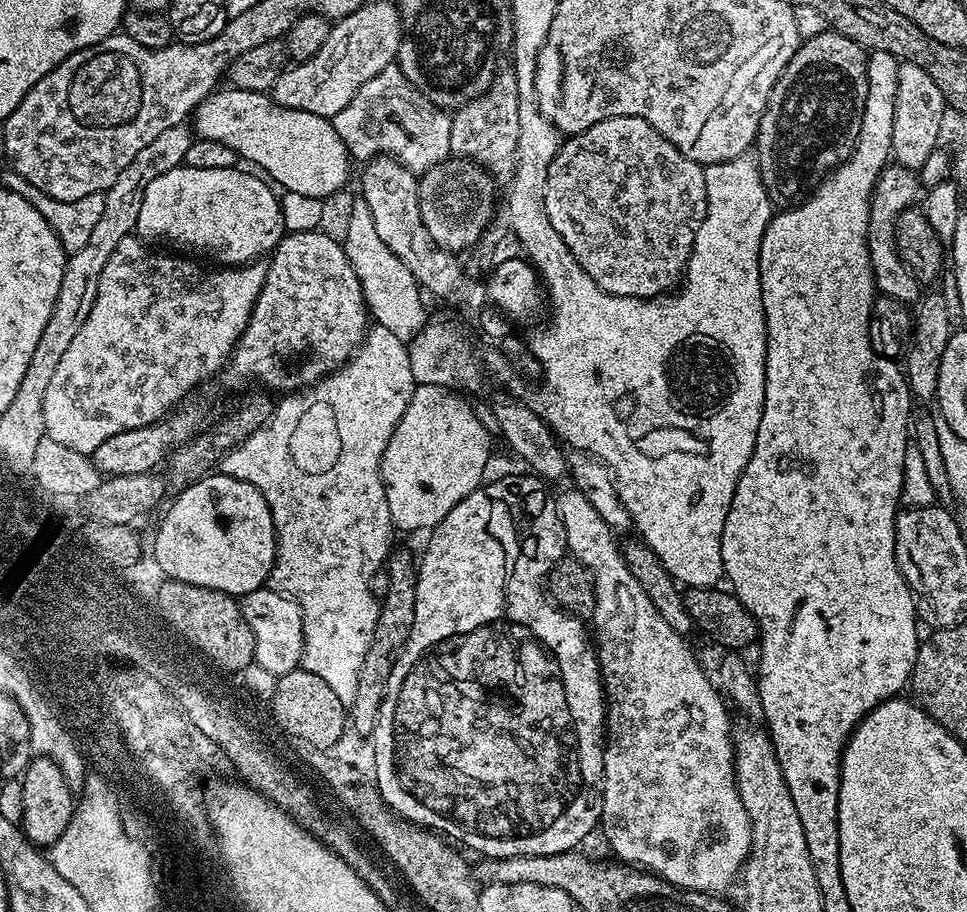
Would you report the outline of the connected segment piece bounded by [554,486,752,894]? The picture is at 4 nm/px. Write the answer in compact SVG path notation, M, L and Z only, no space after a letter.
M568 486L565 492L556 492L554 499L556 501L556 509L558 510L558 518L564 527L564 543L567 551L578 562L582 562L582 566L588 568L589 574L592 575L592 585L594 586L594 594L596 601L594 602L594 614L592 615L590 624L594 629L594 647L596 649L596 659L600 661L600 678L604 685L604 695L606 697L606 743L604 745L604 782L602 785L602 803L600 806L600 824L602 825L602 832L604 828L604 836L608 839L608 844L612 847L612 852L617 861L623 862L629 866L635 866L645 872L652 872L656 876L660 876L666 882L670 882L679 888L686 888L690 892L707 892L709 894L724 894L724 891L731 886L732 883L737 883L738 877L741 875L742 869L752 850L752 823L748 817L748 811L744 805L744 799L740 797L740 786L736 783L736 757L732 750L732 729L733 723L728 722L728 712L730 713L729 705L726 703L725 697L722 695L719 687L714 683L713 677L708 676L700 669L700 664L696 661L696 656L692 653L692 648L687 643L689 642L685 637L679 636L674 630L670 630L670 626L662 618L662 614L658 614L658 610L654 610L654 602L650 602L650 598L646 598L646 593L642 591L642 586L638 586L638 582L634 582L634 574L630 574L630 570L624 561L624 554L621 545L616 545L614 537L614 530L606 522L602 522L602 517L599 516L598 510L594 510L594 506L590 506L590 502L586 498L586 494L582 494L575 488L575 486Z

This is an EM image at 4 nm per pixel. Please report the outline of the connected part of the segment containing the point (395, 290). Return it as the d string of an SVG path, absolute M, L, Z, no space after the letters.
M359 192L353 196L346 238L343 237L342 240L344 253L358 275L364 303L373 321L379 327L389 330L390 334L394 334L400 341L408 343L428 323L426 308L422 302L422 290L410 268L379 237L374 225L374 216L370 213L370 206L367 205L364 196Z

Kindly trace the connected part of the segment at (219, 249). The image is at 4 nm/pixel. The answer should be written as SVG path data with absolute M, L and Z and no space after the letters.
M181 166L154 178L154 182L146 186L135 235L145 242L161 240L164 244L173 244L176 247L173 249L183 250L197 257L209 256L210 259L216 260L212 262L220 266L243 266L263 257L260 256L263 252L271 253L286 232L281 201L277 193L272 193L273 185L267 179L240 171L239 167L226 170L202 170Z

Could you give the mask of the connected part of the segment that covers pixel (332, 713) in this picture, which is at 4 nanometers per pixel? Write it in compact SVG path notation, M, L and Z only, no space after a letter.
M302 666L287 672L285 676L276 677L271 716L289 731L295 732L308 746L313 744L316 748L335 749L345 739L346 706L338 702L334 690L330 690L325 680L318 678L318 674L310 674Z

